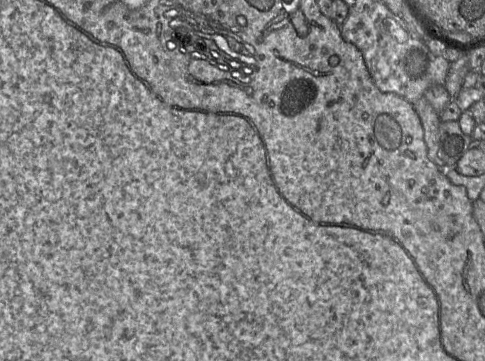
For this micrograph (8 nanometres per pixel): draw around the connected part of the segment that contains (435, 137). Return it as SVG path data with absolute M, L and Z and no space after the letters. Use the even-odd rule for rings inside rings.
M424 98L418 99L412 104L423 127L424 142L427 146L429 159L437 164L440 168L445 164L438 157L439 150L439 131L438 127L441 122L438 113Z

